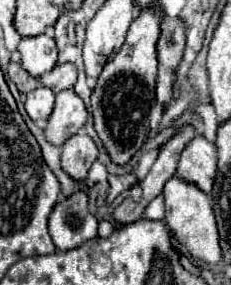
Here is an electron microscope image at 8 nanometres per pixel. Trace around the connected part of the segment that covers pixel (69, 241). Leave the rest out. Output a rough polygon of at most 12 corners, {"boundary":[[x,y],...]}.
{"boundary":[[86,192],[60,198],[48,216],[58,250],[98,236]]}

